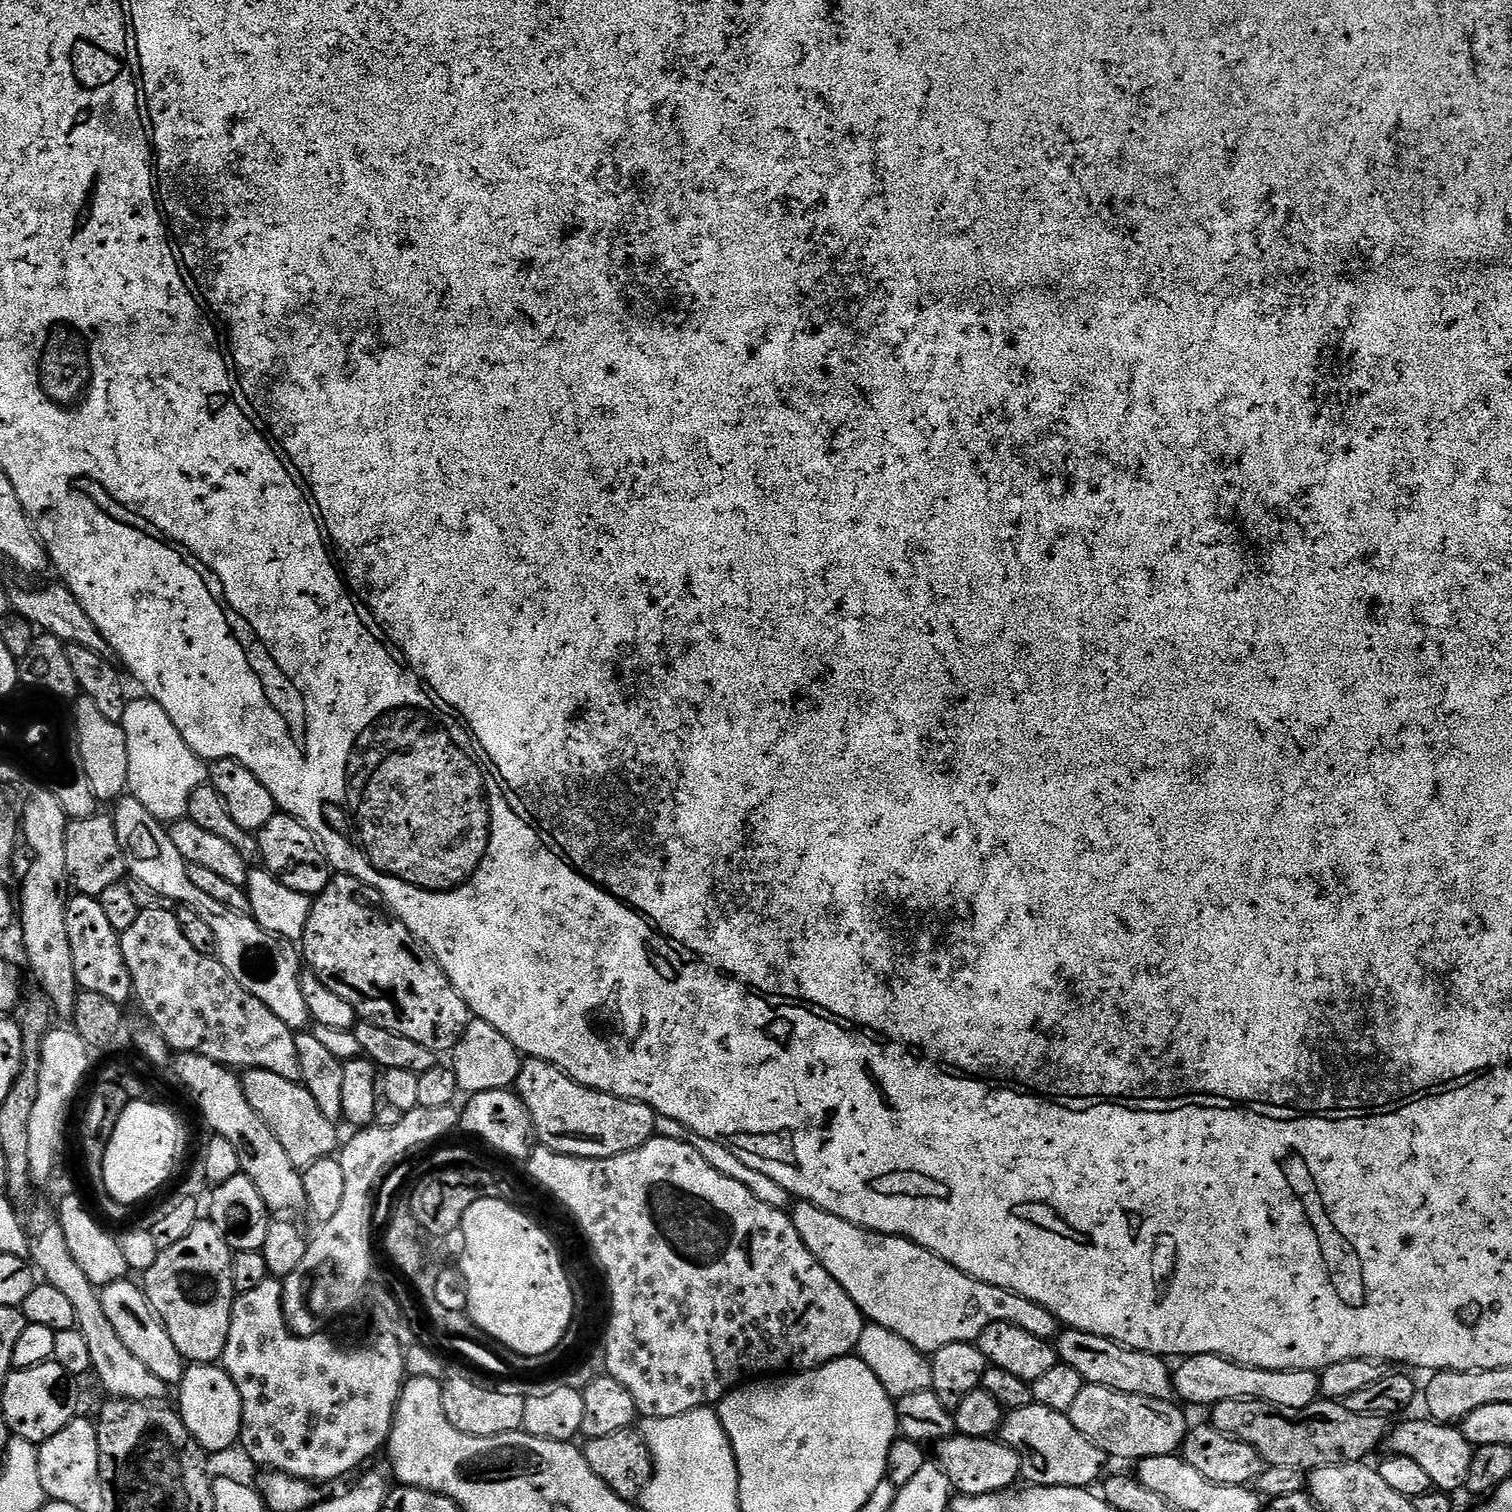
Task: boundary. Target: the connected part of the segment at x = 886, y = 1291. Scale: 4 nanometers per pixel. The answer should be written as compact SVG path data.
M800 1202L791 1209L790 1215L802 1242L814 1254L816 1261L839 1282L842 1290L850 1294L853 1302L871 1323L882 1326L898 1334L919 1352L931 1354L951 1344L971 1344L979 1341L986 1326L1006 1322L1034 1334L1034 1338L1051 1341L1058 1332L1058 1321L1042 1306L1030 1302L1013 1292L990 1286L970 1278L962 1270L950 1266L933 1252L927 1252L900 1236L883 1236L880 1232L868 1232L865 1228L854 1226L826 1210L807 1202Z

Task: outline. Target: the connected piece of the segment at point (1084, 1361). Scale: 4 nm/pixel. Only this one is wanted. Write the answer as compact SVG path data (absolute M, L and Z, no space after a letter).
M1064 1330L1055 1337L1054 1347L1059 1363L1078 1370L1085 1384L1097 1384L1122 1394L1153 1396L1156 1400L1172 1400L1172 1375L1165 1361L1149 1352L1136 1352L1112 1340L1094 1334Z

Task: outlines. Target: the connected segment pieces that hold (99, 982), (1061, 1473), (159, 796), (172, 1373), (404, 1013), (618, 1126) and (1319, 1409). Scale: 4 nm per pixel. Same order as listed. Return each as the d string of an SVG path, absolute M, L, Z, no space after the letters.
M77 895L70 904L70 931L72 934L72 957L76 983L85 992L101 992L108 1000L119 1006L133 999L132 979L122 958L120 933L110 926L102 911L99 899Z
M1035 1402L1024 1408L1011 1409L1000 1425L998 1436L1007 1448L1016 1451L1020 1459L1021 1477L1032 1486L1087 1488L1095 1485L1105 1471L1104 1453L1099 1452L1085 1436L1078 1434L1065 1413L1051 1412L1046 1406Z
M141 697L125 703L120 723L126 734L128 792L138 798L156 820L171 824L187 815L190 794L209 781L210 770L207 763L190 750L169 715L156 701Z
M125 1278L99 1289L102 1310L106 1310L110 1326L114 1326L118 1338L122 1338L122 1343L130 1349L130 1354L140 1359L157 1378L162 1378L162 1382L178 1386L186 1367L184 1355L178 1350L178 1346L174 1346L174 1342L170 1342L170 1334L149 1306L143 1287L139 1283L131 1284L130 1281L131 1279Z
M334 878L312 900L302 941L307 967L338 998L346 998L361 1021L382 1026L438 1054L451 1053L470 1019L466 1002L412 931L356 900L355 888L357 881L351 878Z
M525 1059L520 1065L514 1091L530 1114L535 1139L551 1152L578 1158L610 1158L640 1148L656 1135L658 1117L649 1104L639 1104L636 1100L623 1100L582 1086L577 1080L571 1080L562 1069L555 1068L545 1060Z
M1323 1398L1302 1410L1279 1408L1257 1400L1231 1400L1211 1405L1210 1412L1212 1427L1254 1446L1265 1465L1301 1470L1367 1461L1376 1443L1381 1443L1390 1431L1389 1417L1354 1414L1354 1410L1346 1410L1343 1402Z

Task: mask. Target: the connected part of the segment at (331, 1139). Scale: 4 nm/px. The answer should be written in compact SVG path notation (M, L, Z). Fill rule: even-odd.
M249 1068L240 1076L240 1085L244 1088L246 1102L254 1106L274 1138L282 1142L282 1150L286 1150L286 1155L296 1168L306 1169L314 1162L329 1159L337 1151L337 1125L326 1118L322 1110L318 1110L318 1102L314 1102L303 1083L287 1080L282 1078L282 1074L274 1074L270 1070Z

